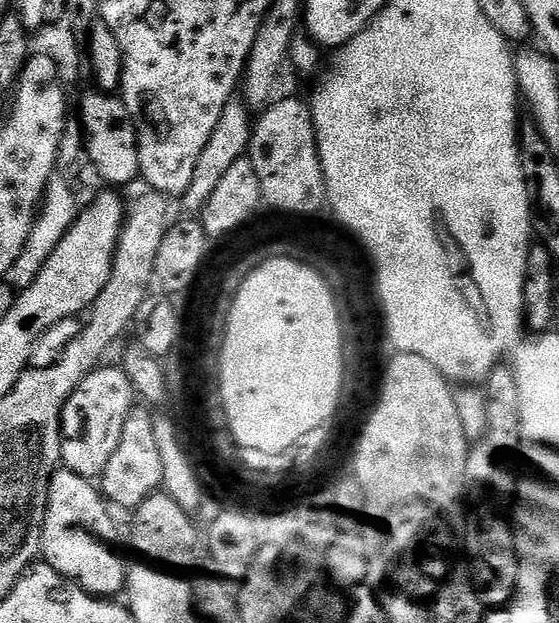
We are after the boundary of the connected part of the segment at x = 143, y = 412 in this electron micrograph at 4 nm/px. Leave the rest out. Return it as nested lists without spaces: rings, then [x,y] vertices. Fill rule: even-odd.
[[[133,406],[129,410],[129,414],[125,418],[125,426],[121,430],[121,442],[117,446],[113,458],[109,458],[101,477],[102,495],[112,505],[114,505],[113,503],[120,504],[127,510],[136,508],[144,497],[152,495],[163,483],[161,450],[157,450],[155,416],[150,407],[139,407]]]

